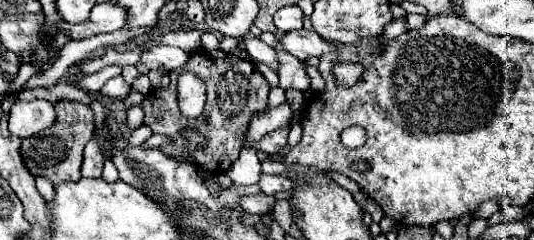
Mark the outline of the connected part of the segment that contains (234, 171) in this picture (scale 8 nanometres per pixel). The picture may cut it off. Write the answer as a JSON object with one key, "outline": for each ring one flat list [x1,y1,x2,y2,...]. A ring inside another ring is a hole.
{"outline":[[245,148,241,150,237,162,227,170,227,176,239,184,239,186,249,186,249,184,257,184,259,176,261,176,261,162,257,160,257,156,253,156,255,150]]}

